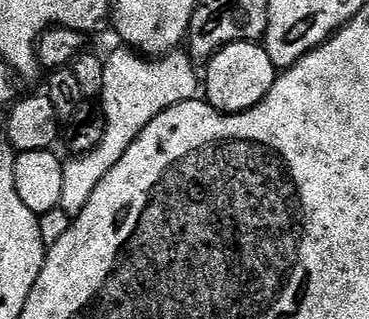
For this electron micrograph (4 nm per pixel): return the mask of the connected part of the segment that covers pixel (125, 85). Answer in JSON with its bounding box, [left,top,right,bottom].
[61,46,200,218]

